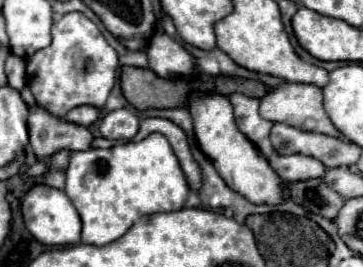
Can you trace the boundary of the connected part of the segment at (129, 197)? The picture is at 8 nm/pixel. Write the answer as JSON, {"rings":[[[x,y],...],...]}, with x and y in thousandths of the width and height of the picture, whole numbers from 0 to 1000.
{"rings":[[[444,498],[306,558],[212,566],[190,603],[190,745],[229,828],[229,910],[295,918],[399,805],[493,790],[521,730],[493,603]]]}

